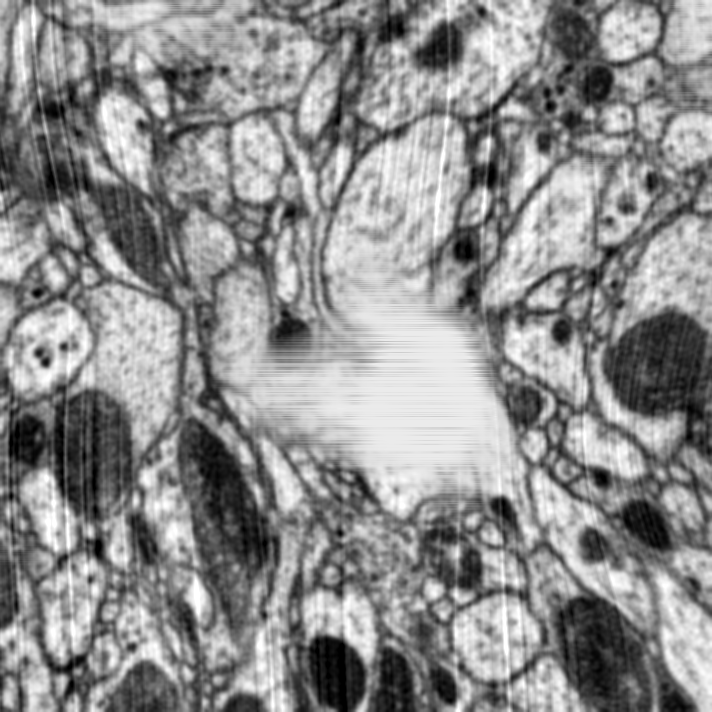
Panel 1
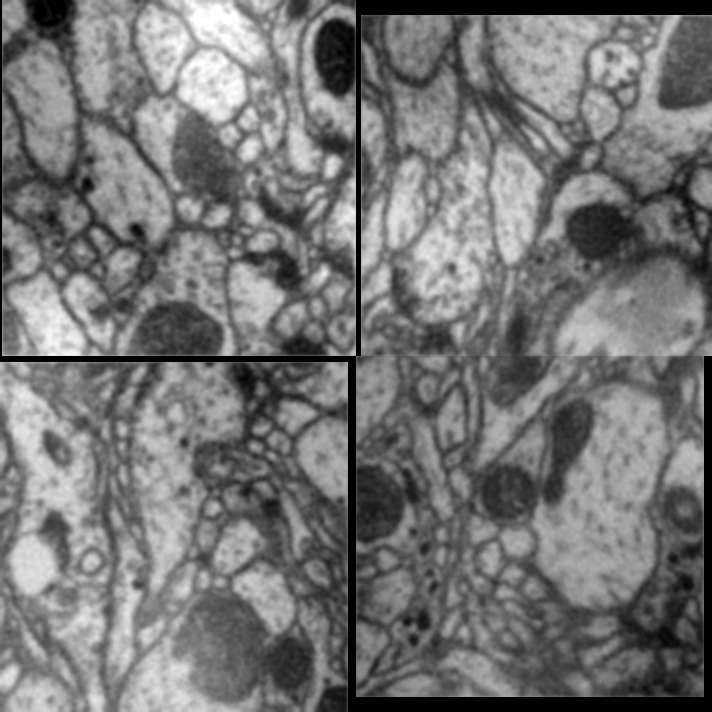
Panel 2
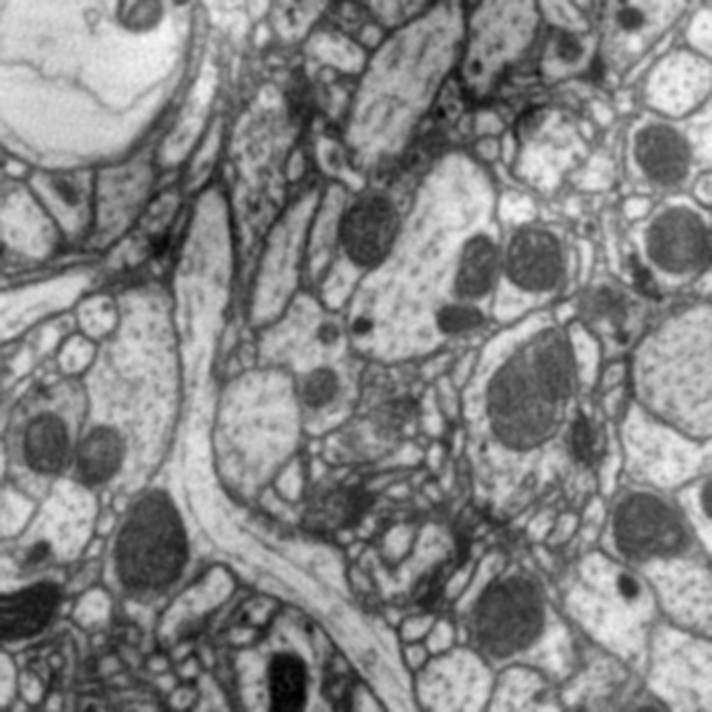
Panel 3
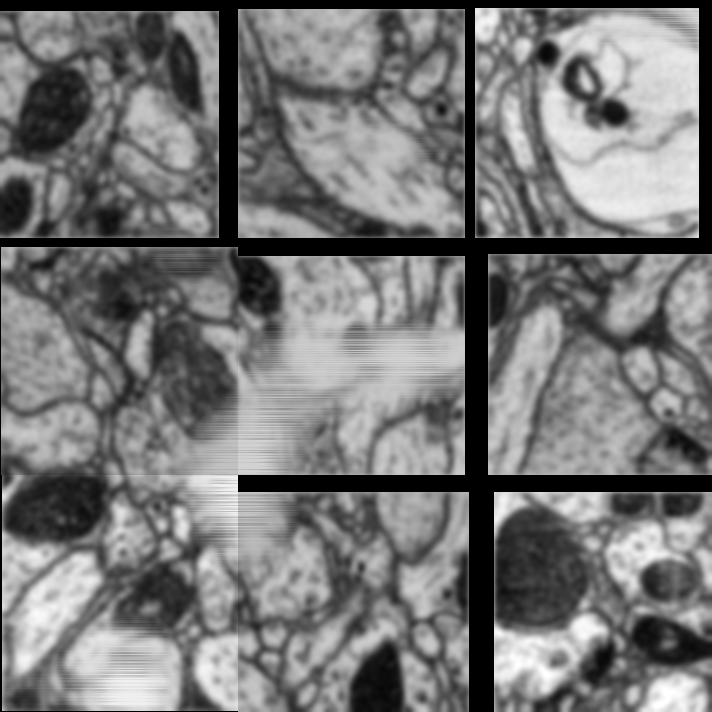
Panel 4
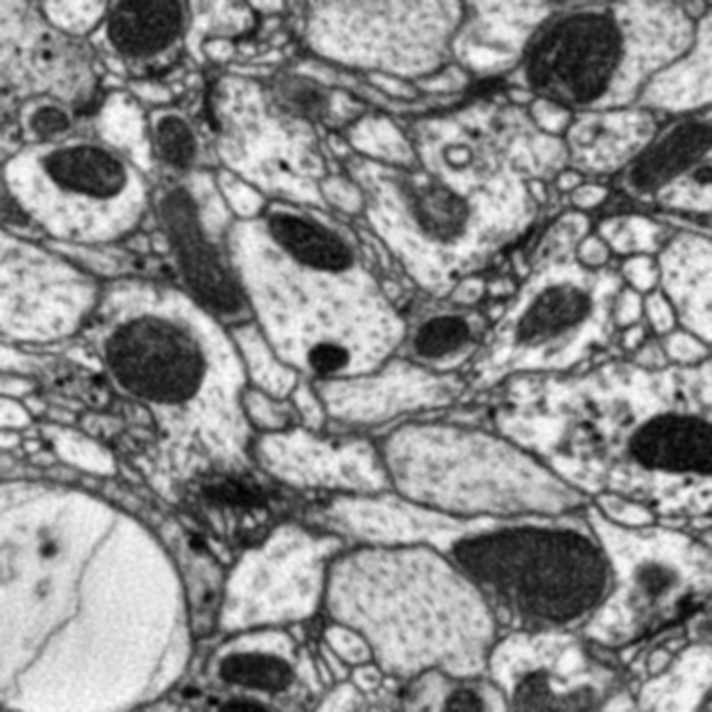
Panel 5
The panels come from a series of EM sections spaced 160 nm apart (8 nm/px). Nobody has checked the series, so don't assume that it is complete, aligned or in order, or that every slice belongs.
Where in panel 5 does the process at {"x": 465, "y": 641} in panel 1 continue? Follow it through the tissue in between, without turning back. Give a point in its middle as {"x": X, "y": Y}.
{"x": 698, "y": 274}

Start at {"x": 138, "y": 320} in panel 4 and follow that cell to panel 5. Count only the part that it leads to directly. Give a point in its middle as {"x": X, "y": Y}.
{"x": 380, "y": 136}

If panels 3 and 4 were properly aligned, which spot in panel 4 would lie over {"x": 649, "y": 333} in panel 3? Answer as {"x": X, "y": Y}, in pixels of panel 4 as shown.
{"x": 62, "y": 311}

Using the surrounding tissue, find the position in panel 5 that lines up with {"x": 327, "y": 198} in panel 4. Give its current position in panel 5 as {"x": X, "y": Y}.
{"x": 193, "y": 295}

